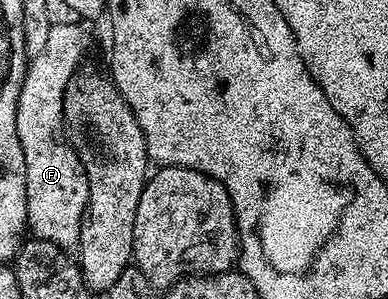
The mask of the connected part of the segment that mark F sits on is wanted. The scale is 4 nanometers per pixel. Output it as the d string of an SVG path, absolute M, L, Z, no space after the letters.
M57 20L50 27L50 35L46 38L46 43L42 47L42 51L38 51L29 60L28 70L24 76L24 82L20 86L20 94L18 95L18 107L16 108L16 126L18 127L18 143L22 143L22 155L26 155L26 215L28 216L28 229L31 236L38 241L49 241L54 243L58 248L71 251L75 250L80 244L80 225L84 222L84 208L88 202L88 176L82 167L80 157L75 149L67 140L61 139L56 141L56 136L62 133L62 114L64 111L64 89L68 86L68 80L76 74L76 70L81 68L84 52L88 49L88 33L80 25L71 25L68 21Z

